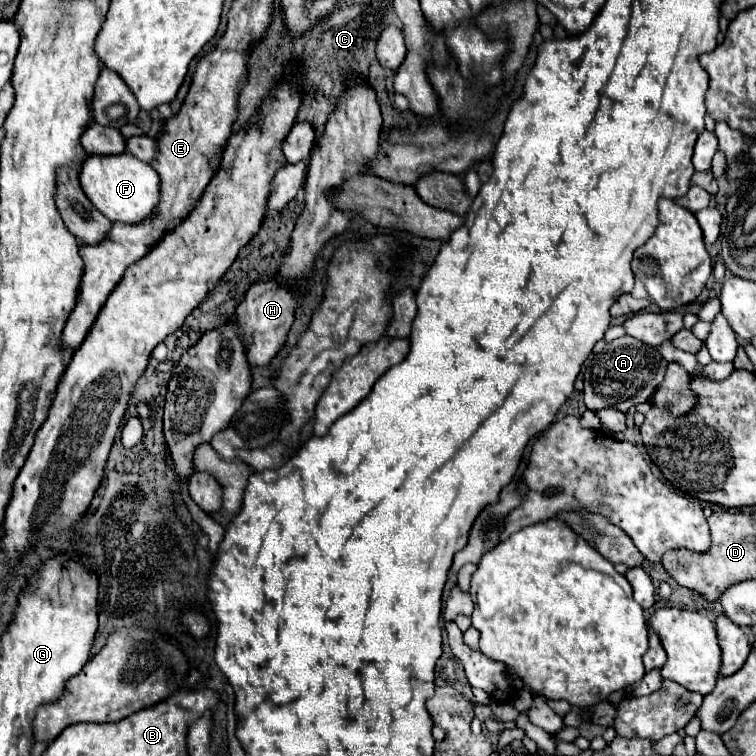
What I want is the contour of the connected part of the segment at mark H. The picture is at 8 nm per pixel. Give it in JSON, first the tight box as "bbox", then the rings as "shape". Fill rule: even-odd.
{"bbox":[235,278,297,366],"shape":[[[275,278],[257,280],[245,294],[245,300],[237,306],[235,312],[235,326],[239,328],[239,336],[245,344],[245,354],[249,366],[269,366],[277,352],[283,348],[287,332],[293,324],[293,312],[297,306],[297,298],[291,290],[279,286]]]}

